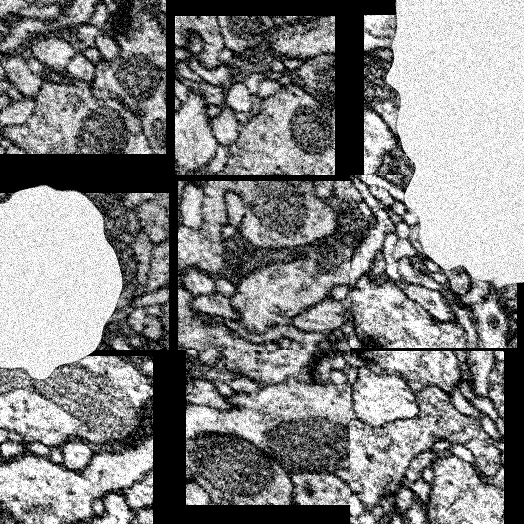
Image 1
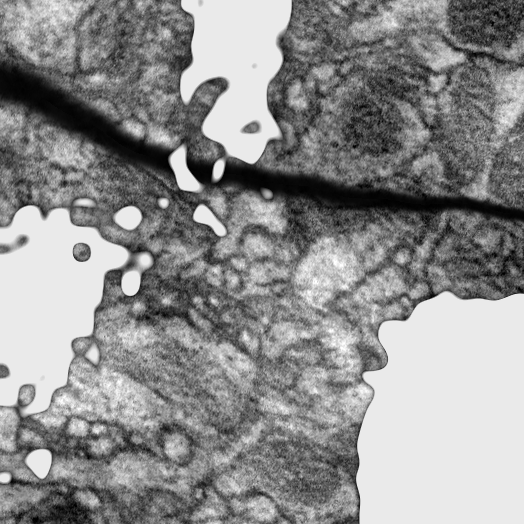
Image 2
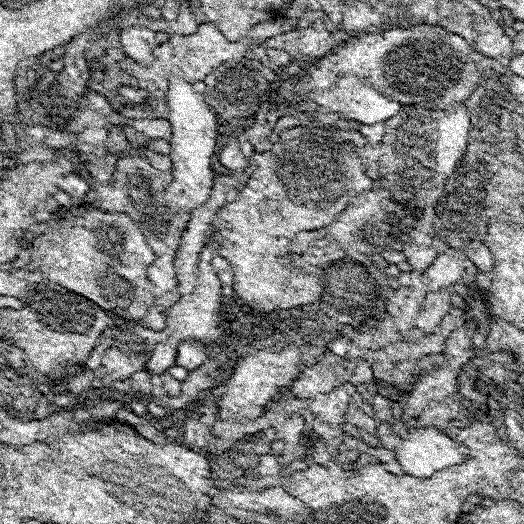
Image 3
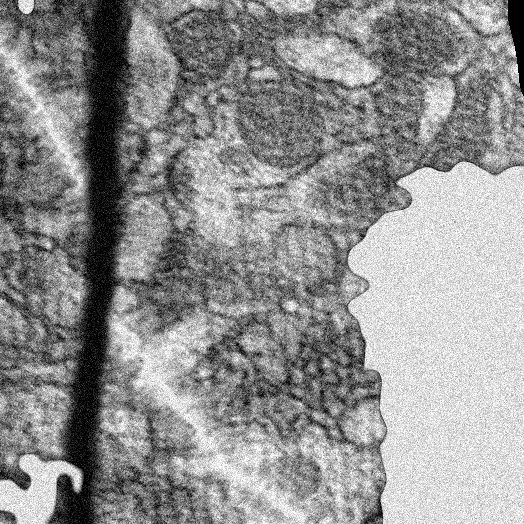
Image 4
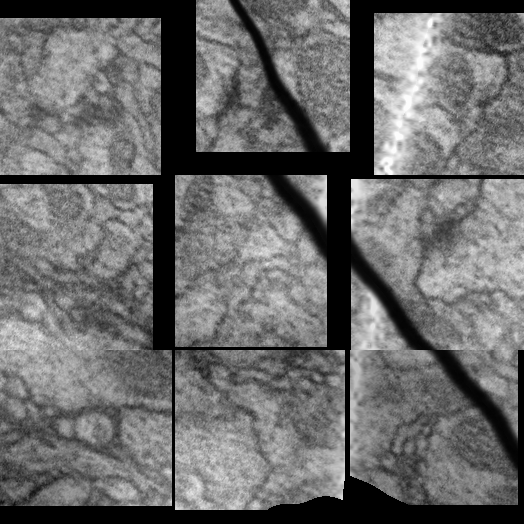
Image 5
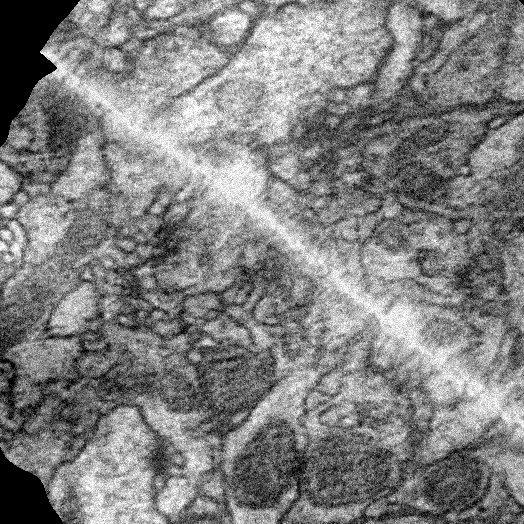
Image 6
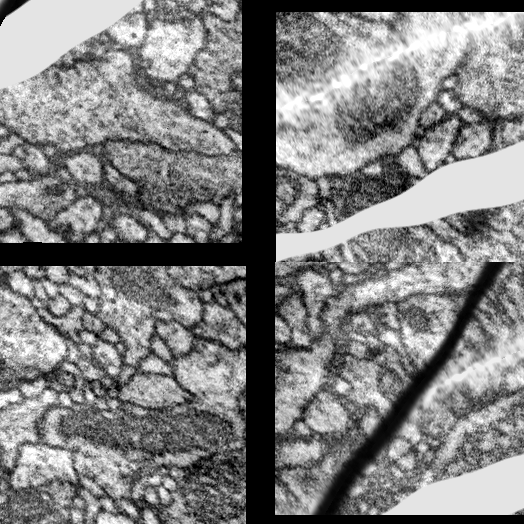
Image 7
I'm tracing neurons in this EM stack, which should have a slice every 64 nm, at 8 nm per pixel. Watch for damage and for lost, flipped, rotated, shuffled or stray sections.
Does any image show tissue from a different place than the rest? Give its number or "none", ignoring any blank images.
none

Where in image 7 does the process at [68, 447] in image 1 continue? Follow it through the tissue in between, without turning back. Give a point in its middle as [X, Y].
[88, 168]

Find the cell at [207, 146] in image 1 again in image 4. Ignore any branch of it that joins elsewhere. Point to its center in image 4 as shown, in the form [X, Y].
[154, 69]

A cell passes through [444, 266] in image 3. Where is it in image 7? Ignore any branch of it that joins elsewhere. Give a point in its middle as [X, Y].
[474, 140]

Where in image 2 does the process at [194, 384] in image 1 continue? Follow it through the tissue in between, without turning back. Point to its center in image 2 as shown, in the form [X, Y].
[266, 403]

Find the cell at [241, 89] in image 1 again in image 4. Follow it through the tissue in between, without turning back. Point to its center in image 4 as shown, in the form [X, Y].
[194, 105]

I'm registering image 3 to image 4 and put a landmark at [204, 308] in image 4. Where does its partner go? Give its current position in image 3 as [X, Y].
[255, 360]

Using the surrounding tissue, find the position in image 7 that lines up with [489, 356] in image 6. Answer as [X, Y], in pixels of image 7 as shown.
[404, 275]

